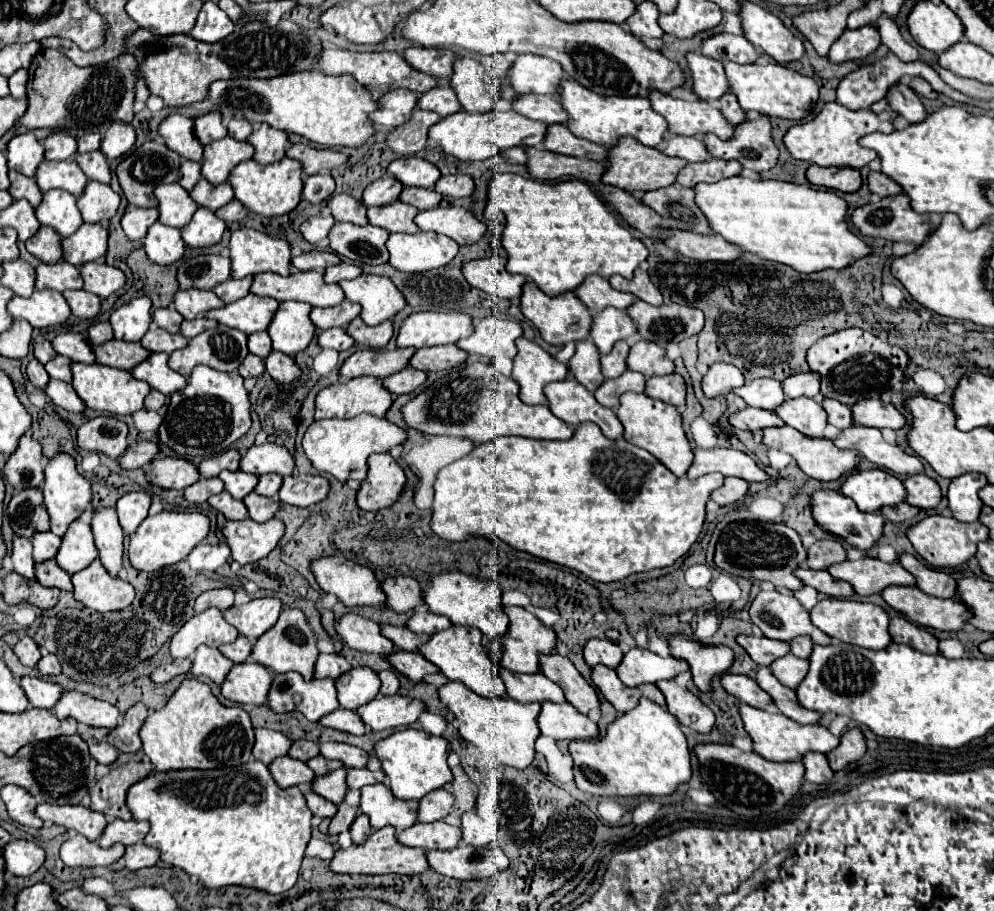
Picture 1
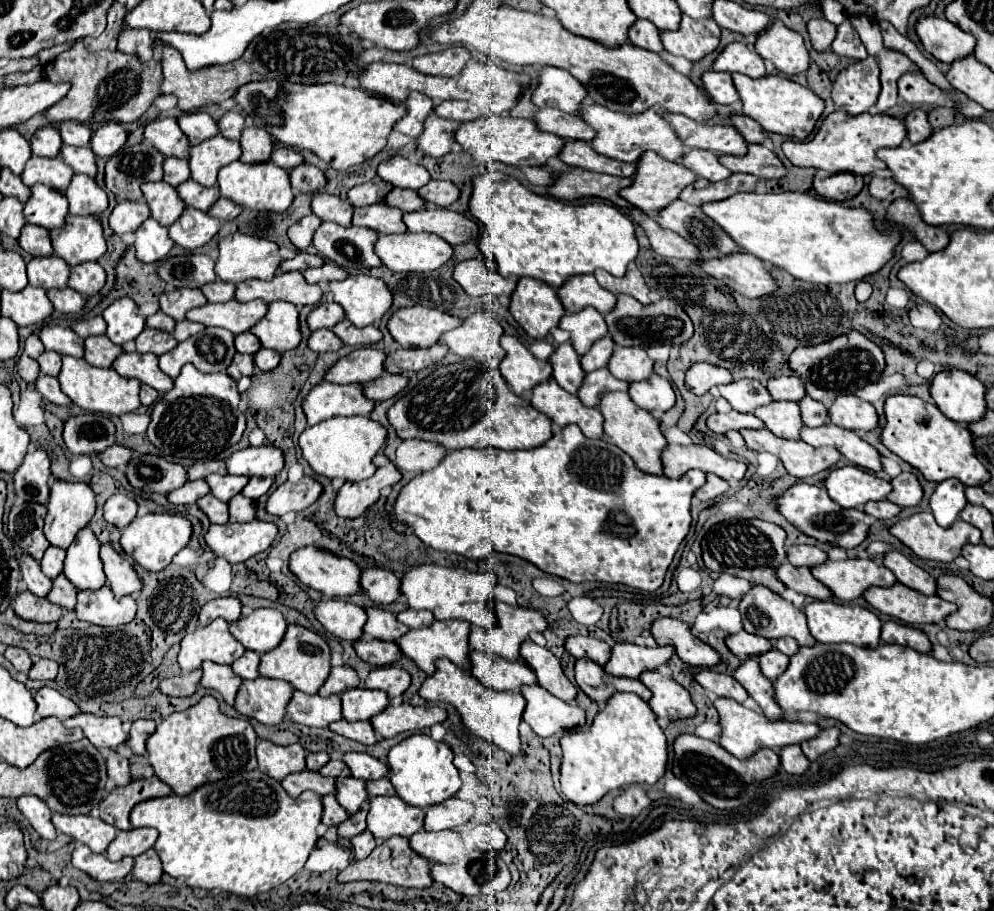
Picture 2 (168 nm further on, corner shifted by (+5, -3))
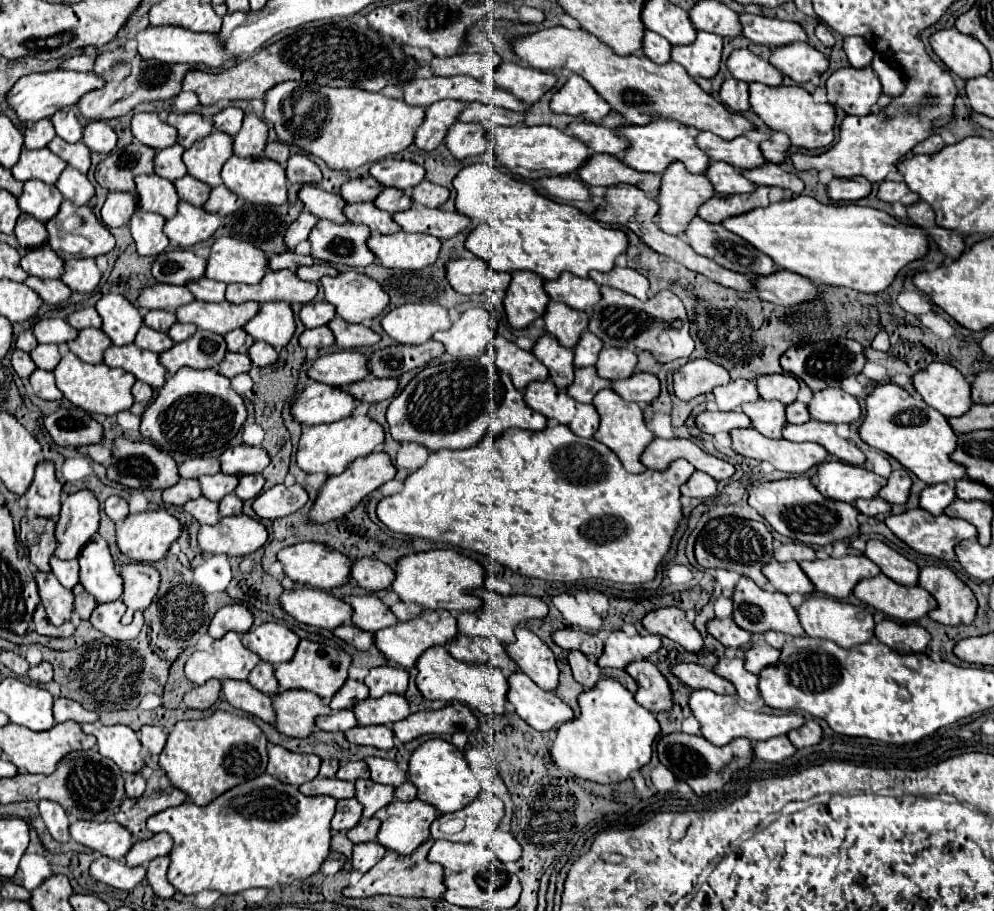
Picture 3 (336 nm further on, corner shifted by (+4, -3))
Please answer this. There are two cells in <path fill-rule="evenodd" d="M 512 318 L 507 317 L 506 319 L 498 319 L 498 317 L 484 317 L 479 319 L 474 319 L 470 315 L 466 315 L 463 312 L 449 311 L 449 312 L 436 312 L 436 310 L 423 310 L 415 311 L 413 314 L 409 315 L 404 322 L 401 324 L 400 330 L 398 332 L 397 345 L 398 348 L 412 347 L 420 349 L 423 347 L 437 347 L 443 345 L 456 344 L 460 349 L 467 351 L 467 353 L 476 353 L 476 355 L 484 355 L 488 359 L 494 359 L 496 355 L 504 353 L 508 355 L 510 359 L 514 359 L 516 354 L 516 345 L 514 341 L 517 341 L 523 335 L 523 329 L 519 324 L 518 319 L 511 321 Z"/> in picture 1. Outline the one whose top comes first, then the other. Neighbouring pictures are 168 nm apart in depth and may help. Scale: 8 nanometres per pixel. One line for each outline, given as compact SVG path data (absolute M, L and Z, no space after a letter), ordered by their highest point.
M415 311L401 324L398 348L437 347L456 344L473 333L475 319L463 312Z
M486 315L481 320L475 319L473 333L468 338L456 342L456 345L467 353L484 355L488 359L494 359L500 353L514 359L514 355L517 355L514 341L523 336L523 329L518 319L511 319L498 319Z

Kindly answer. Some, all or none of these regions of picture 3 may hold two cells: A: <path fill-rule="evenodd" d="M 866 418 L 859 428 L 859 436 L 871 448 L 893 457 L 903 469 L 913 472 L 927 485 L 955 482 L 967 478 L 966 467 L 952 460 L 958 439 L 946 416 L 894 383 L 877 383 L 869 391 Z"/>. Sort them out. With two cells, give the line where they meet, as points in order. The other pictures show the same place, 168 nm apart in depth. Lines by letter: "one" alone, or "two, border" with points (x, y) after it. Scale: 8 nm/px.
A: one

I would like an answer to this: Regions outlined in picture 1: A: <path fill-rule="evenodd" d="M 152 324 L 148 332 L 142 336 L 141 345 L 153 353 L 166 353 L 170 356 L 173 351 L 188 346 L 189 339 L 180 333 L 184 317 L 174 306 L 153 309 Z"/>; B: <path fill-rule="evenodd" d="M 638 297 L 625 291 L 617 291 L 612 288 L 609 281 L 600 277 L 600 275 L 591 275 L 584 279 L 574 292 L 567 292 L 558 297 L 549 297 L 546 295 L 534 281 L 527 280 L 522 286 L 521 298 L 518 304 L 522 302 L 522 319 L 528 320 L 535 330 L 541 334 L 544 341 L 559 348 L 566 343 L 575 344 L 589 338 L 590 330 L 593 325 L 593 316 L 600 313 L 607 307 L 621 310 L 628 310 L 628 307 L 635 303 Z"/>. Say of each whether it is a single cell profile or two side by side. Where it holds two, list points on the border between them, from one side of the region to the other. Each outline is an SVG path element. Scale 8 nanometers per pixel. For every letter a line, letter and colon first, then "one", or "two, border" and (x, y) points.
A: two, border (152, 322), (169, 332), (179, 333)
B: two, border (573, 292), (583, 304), (592, 316)

